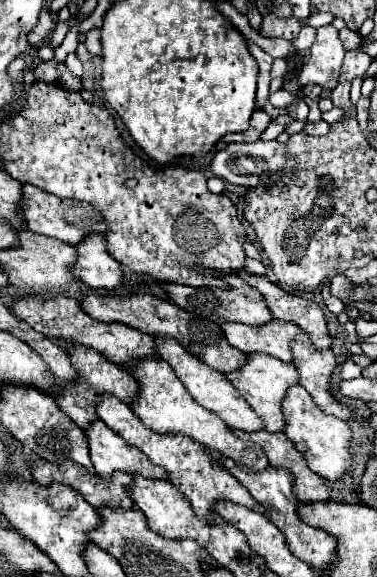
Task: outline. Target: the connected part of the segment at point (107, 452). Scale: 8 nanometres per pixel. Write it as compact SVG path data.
M94 421L90 431L86 431L86 437L94 469L104 479L112 479L112 475L118 471L142 475L146 479L170 477L166 471L162 471L162 467L150 463L150 459L146 459L138 447L128 445L120 435L108 429L104 421Z

